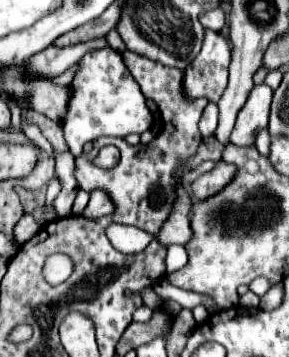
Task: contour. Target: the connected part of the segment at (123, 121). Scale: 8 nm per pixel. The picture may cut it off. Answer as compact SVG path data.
M113 48L87 52L87 56L79 62L79 72L73 78L71 88L73 96L61 124L65 130L65 142L73 156L81 156L81 146L89 140L97 140L101 136L125 138L127 134L143 134L153 124L153 116L145 104L139 84L127 70L121 54Z

